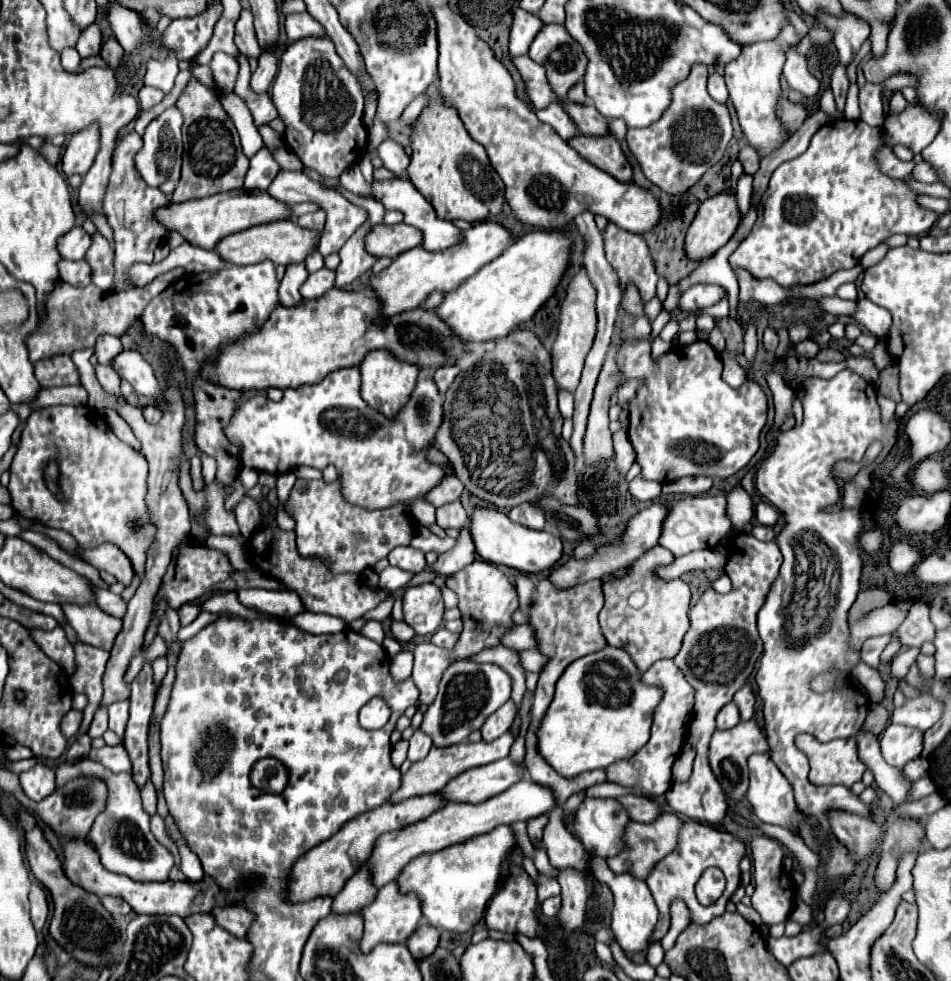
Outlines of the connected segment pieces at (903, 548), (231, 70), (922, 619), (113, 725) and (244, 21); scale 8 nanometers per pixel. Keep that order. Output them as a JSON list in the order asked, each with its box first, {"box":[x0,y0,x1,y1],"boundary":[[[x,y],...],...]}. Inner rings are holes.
[{"box":[890,541,920,573],"boundary":[[[898,541],[890,549],[890,567],[894,573],[908,573],[920,561],[920,549],[910,541]]]},{"box":[210,53,238,93],"boundary":[[[214,53],[212,61],[210,61],[210,69],[212,69],[214,81],[222,87],[222,91],[232,93],[234,81],[238,75],[236,59],[232,55],[226,55],[226,53]]]},{"box":[896,603,934,647],"boundary":[[[916,603],[910,609],[910,615],[906,617],[906,621],[896,629],[896,637],[902,645],[916,645],[922,647],[926,641],[934,639],[934,625],[930,621],[930,613],[928,613],[928,605],[924,603]]]},{"box":[108,701,128,737],"boundary":[[[128,701],[112,703],[108,707],[108,713],[110,713],[108,729],[112,729],[118,737],[122,737],[124,735],[124,729],[126,729],[126,721],[128,721]]]},{"box":[236,9,260,59],"boundary":[[[244,9],[238,23],[236,23],[236,47],[252,57],[252,59],[258,59],[260,55],[260,45],[256,43],[256,31],[254,31],[254,23],[252,23],[252,13],[250,9]]]}]

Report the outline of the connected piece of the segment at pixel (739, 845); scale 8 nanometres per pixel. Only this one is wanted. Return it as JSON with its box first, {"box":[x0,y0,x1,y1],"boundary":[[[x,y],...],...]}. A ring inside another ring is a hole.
{"box":[646,821,746,943],"boundary":[[[684,821],[682,827],[680,827],[680,835],[678,835],[678,847],[676,851],[672,851],[670,855],[666,855],[664,859],[660,859],[654,869],[650,871],[646,883],[652,891],[652,897],[656,901],[656,907],[660,911],[658,915],[658,923],[656,923],[656,931],[652,931],[652,939],[650,943],[662,939],[662,935],[668,931],[670,927],[670,905],[674,899],[682,899],[690,911],[690,919],[692,919],[692,925],[704,925],[704,923],[710,923],[714,917],[722,915],[724,909],[726,909],[726,903],[728,899],[732,897],[732,893],[738,889],[740,885],[740,859],[746,855],[746,845],[742,839],[734,837],[732,833],[728,831],[722,831],[722,829],[716,829],[708,823],[700,823],[700,821]],[[708,867],[718,867],[724,877],[726,877],[726,891],[720,895],[720,899],[716,899],[716,903],[708,905],[708,907],[702,907],[694,895],[694,885],[696,881],[700,879],[700,875],[704,873],[704,869]]]}

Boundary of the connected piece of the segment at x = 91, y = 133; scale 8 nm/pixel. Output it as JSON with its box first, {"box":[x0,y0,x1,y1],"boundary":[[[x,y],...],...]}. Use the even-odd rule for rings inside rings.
{"box":[62,123,100,177],"boundary":[[[92,123],[88,125],[88,129],[72,135],[62,155],[62,169],[66,177],[72,173],[84,175],[92,167],[98,149],[100,149],[98,123]]]}

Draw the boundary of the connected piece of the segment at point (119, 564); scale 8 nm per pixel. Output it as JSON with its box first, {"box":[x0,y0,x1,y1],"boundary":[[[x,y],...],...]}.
{"box":[82,543,134,585],"boundary":[[[102,543],[100,547],[94,547],[94,549],[86,549],[82,553],[82,557],[98,567],[98,569],[106,569],[108,573],[112,573],[120,583],[124,585],[130,585],[132,583],[132,577],[134,577],[134,569],[132,569],[132,563],[128,561],[128,557],[112,543]]]}

